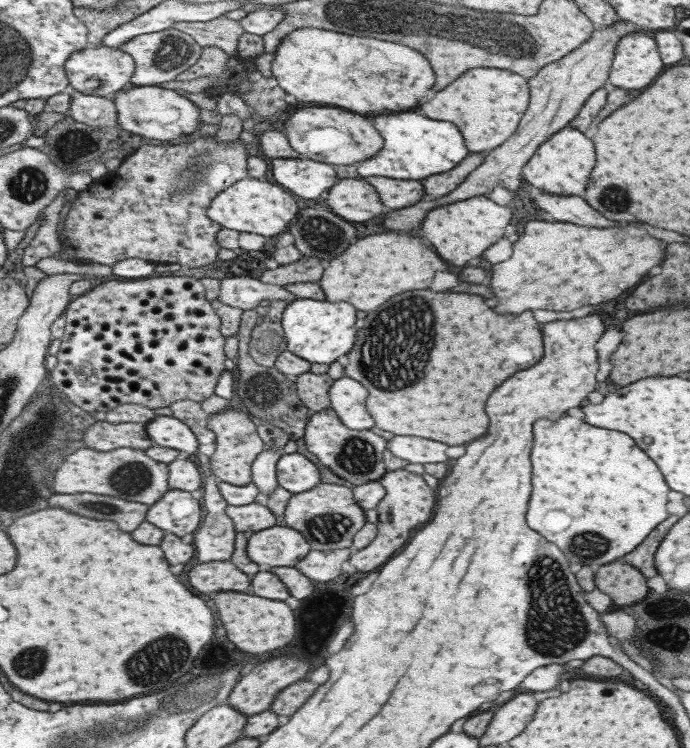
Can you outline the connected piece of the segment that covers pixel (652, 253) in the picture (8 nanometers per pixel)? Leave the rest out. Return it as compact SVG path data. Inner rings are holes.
M534 219L525 223L523 233L512 246L511 258L492 265L489 282L497 298L493 310L509 314L543 308L563 315L581 306L609 302L635 286L649 268L665 258L665 244L649 236L643 224L599 230L568 222Z

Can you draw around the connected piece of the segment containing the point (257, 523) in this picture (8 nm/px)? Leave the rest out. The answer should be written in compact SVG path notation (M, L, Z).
M251 502L243 506L226 505L225 514L233 522L236 533L252 534L275 524L275 516L266 506Z

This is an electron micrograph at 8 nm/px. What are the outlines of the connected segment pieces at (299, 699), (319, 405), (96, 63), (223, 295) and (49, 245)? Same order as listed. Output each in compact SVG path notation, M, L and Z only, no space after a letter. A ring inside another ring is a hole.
M304 678L300 681L295 681L284 689L281 689L273 697L268 709L271 712L275 712L281 720L284 720L290 714L293 714L313 694L313 691L318 686L319 684L305 680Z
M309 371L293 378L299 401L311 413L330 407L327 391L333 382L327 373L313 374Z
M85 46L83 49L71 53L63 65L68 86L57 94L53 94L45 99L47 111L54 113L67 113L71 102L71 90L79 91L88 95L99 95L109 97L115 91L122 89L125 84L129 84L131 75L134 71L132 58L117 47L98 47Z
M236 276L220 280L217 299L244 311L257 309L261 300L283 299L289 302L295 296L280 286L263 284L259 279L248 276Z
M63 188L58 196L43 209L42 215L45 216L45 219L38 225L37 232L23 252L23 266L34 266L41 259L62 255L63 248L55 234L55 226L59 222L59 212L63 208L63 198L67 190L68 188Z

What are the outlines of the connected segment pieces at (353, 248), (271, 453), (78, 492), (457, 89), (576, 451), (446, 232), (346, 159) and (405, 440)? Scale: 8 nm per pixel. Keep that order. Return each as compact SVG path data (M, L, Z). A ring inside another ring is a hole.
M384 232L365 236L351 244L343 254L333 258L319 278L319 286L327 302L349 302L355 310L375 310L387 298L405 292L427 288L435 270L445 270L447 264L413 236Z
M265 445L251 463L250 481L257 486L259 494L268 496L269 492L273 492L273 488L278 486L276 483L275 463L281 457L281 454L281 451L275 451L275 449Z
M79 447L65 455L61 465L55 469L52 490L55 492L49 498L49 508L63 508L67 512L93 518L93 520L111 520L123 532L131 532L145 520L148 506L159 500L167 491L167 465L151 460L144 451L127 447L108 451L98 451L87 447Z
M495 67L467 70L443 90L435 92L427 102L411 108L424 118L447 120L459 128L465 149L469 153L486 153L500 146L519 125L528 105L528 84L524 76Z
M563 413L559 419L535 420L531 430L531 496L525 522L545 540L553 542L569 562L585 564L589 558L597 568L627 552L631 552L643 538L667 516L667 492L657 466L633 444L627 434L615 430L595 428L581 419Z
M473 196L429 210L421 222L421 234L443 260L460 267L469 259L477 260L485 248L509 231L510 218L509 208L499 206L484 196Z
M313 105L291 111L283 122L282 130L290 148L301 158L334 167L362 162L365 158L373 156L383 144L367 118L329 105Z
M395 436L386 442L386 449L393 456L411 464L435 464L445 462L445 444L415 436Z

